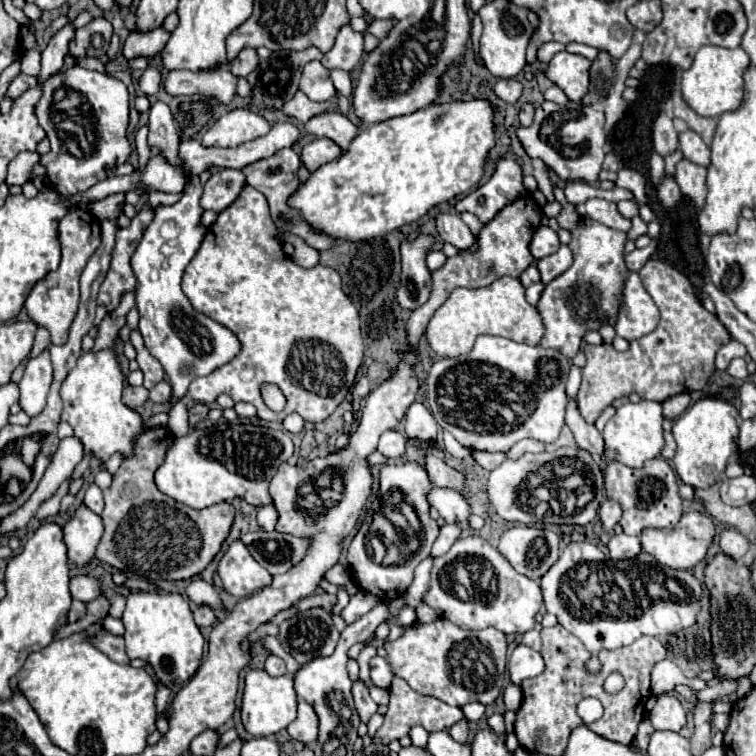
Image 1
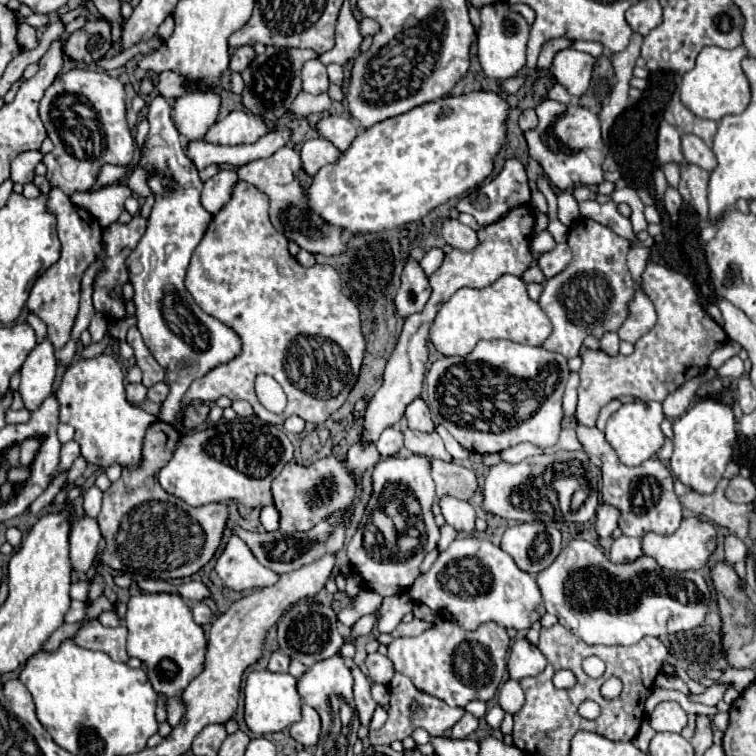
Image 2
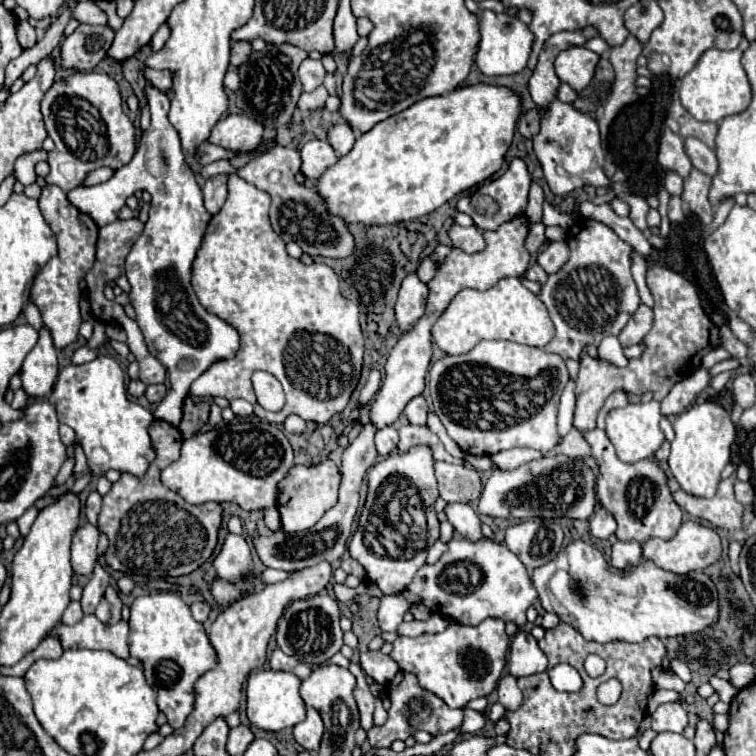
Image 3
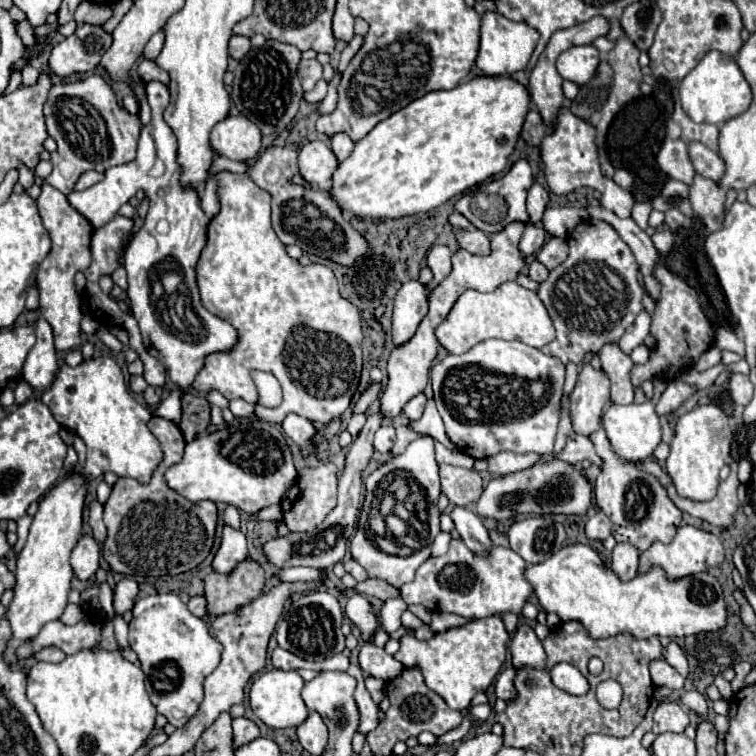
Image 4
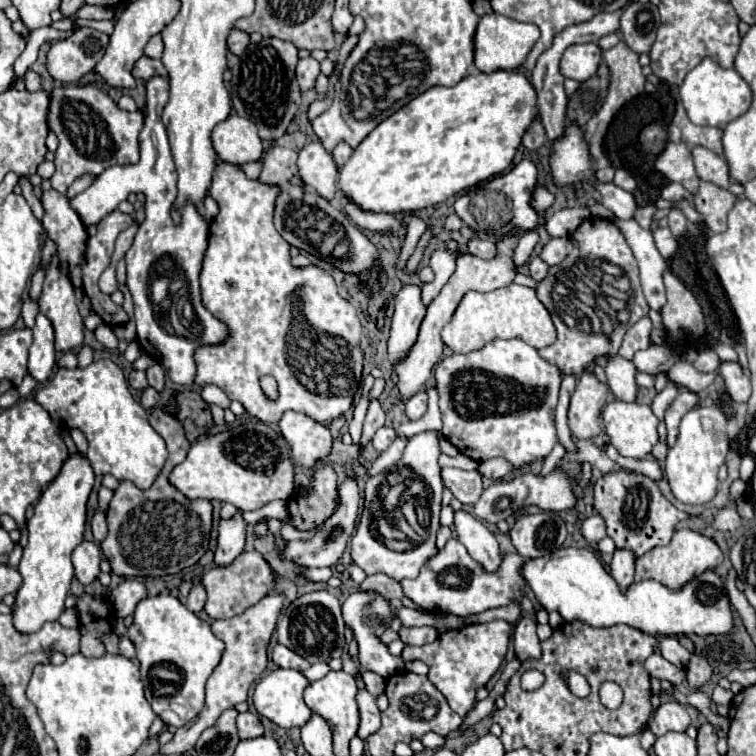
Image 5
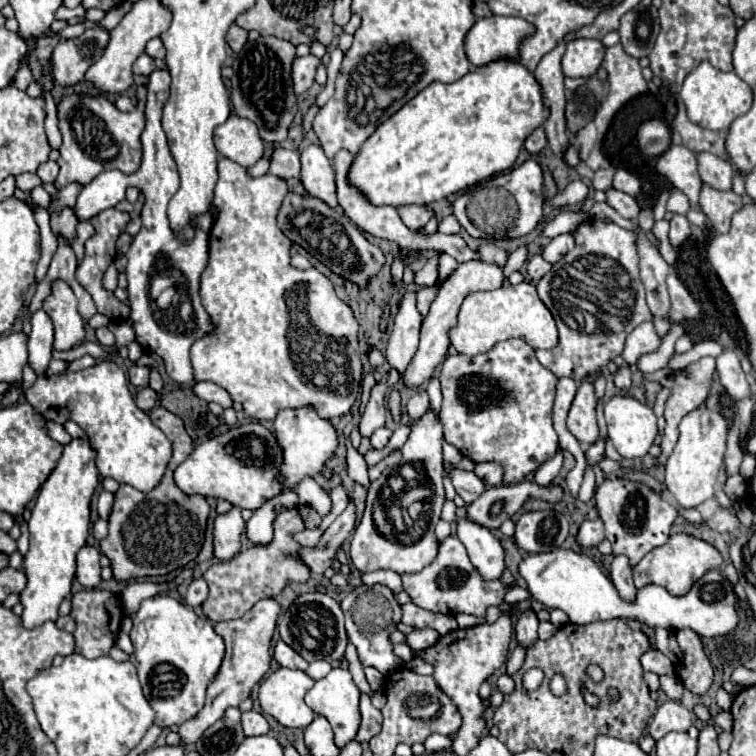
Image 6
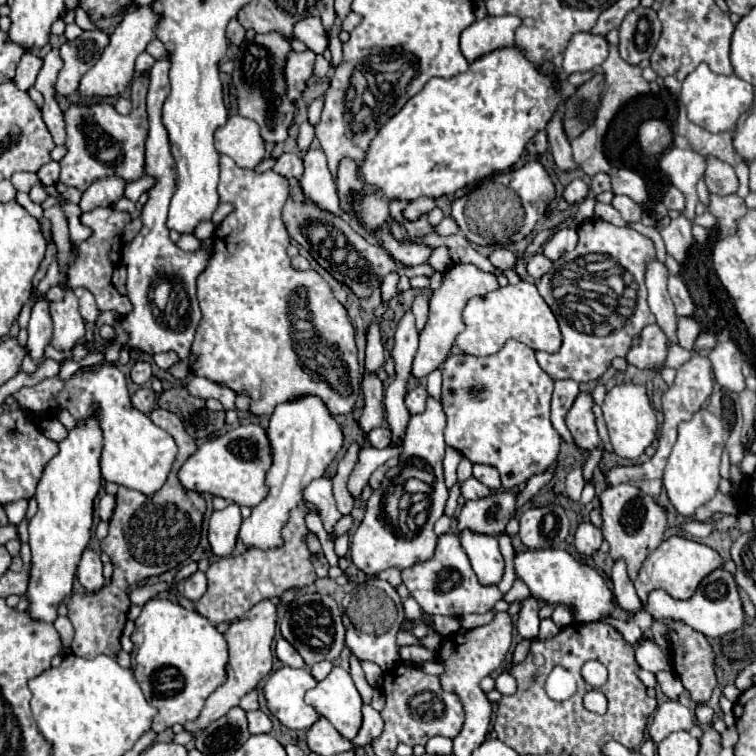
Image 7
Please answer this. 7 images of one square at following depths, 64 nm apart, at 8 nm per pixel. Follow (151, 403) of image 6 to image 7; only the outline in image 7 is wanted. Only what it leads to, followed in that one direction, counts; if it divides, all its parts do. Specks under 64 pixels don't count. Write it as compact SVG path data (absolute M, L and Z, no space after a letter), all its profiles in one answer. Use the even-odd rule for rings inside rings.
M140 388L132 396L132 406L142 414L150 414L154 410L154 404L156 404L156 394L150 388Z

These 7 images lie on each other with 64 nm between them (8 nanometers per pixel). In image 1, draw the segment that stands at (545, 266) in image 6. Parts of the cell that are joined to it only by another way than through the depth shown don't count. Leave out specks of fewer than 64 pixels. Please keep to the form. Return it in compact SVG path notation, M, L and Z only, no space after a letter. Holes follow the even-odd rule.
M534 264L528 266L528 268L522 272L520 282L522 282L524 286L530 286L530 284L534 284L534 282L540 282L540 272L538 272L538 268L536 268Z

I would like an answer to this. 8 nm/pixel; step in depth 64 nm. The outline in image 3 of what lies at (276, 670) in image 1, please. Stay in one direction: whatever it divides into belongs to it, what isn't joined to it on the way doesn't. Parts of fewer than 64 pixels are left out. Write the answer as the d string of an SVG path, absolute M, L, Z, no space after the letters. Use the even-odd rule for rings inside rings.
M276 648L276 650L272 652L272 656L270 656L270 666L272 666L272 670L294 670L294 666L296 666L298 662L300 662L298 658L284 654L280 648Z

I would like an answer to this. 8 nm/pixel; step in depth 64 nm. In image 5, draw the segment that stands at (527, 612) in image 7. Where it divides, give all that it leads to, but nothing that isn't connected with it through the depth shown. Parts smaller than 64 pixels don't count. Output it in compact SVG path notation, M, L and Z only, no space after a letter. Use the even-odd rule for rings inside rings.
M526 614L516 622L514 648L516 648L516 656L520 660L540 656L540 640L536 636L536 620L534 620L534 616Z

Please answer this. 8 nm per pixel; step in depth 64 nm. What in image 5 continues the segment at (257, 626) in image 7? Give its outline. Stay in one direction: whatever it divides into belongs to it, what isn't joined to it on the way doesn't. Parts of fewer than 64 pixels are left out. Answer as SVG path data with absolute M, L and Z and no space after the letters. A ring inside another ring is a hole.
M268 594L258 604L248 608L244 614L234 616L230 620L214 620L212 622L212 632L226 644L226 650L222 654L220 664L216 666L216 670L212 672L212 676L206 682L204 710L194 720L190 720L182 728L178 728L178 732L174 734L174 738L168 744L160 746L162 754L186 754L188 750L194 748L200 734L206 728L210 728L212 724L216 724L216 720L220 718L220 714L226 708L232 708L238 702L244 702L248 698L248 690L250 690L252 682L256 682L268 666L268 654L266 654L268 642L272 638L278 614L282 610L282 600L284 598L278 594Z

